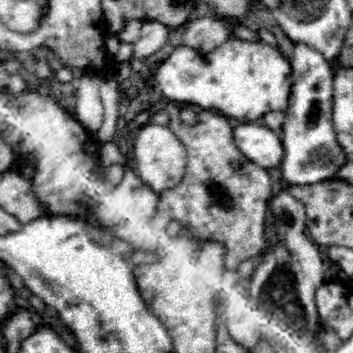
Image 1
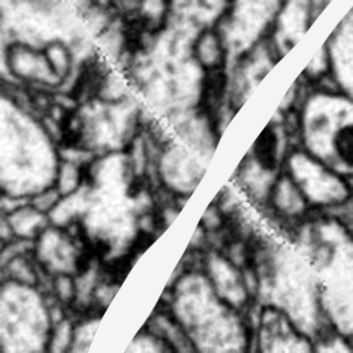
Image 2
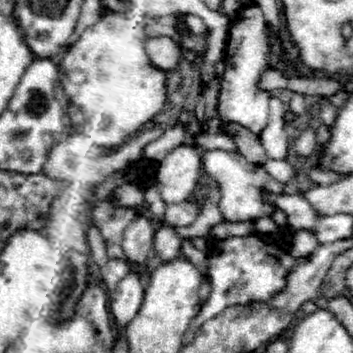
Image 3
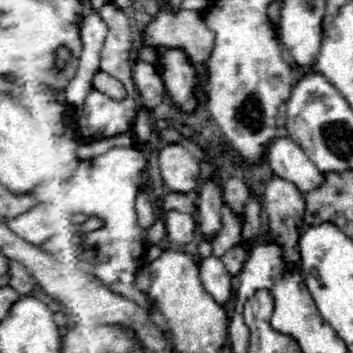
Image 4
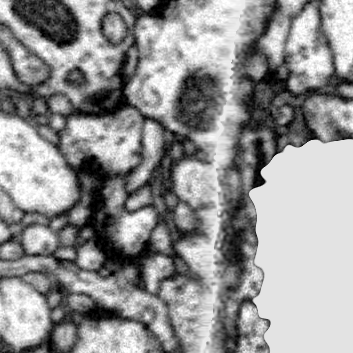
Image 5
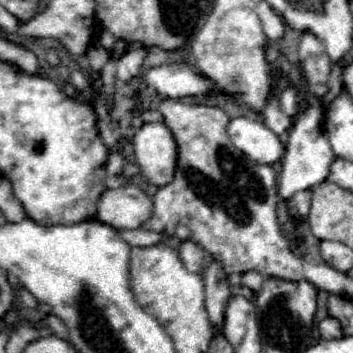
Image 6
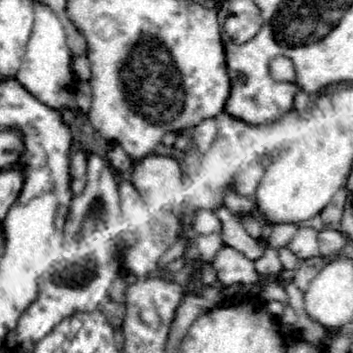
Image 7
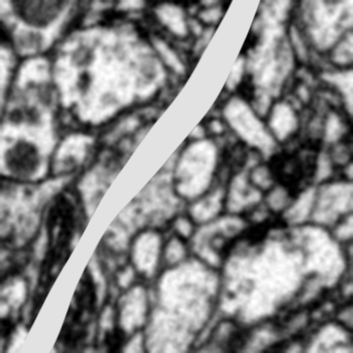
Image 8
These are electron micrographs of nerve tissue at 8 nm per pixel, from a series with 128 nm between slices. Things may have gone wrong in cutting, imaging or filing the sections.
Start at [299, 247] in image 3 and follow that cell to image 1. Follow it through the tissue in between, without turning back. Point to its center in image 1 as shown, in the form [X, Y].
[14, 193]

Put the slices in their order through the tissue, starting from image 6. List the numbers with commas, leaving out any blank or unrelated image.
6, 1, 8, 3, 4, 2, 5, 7

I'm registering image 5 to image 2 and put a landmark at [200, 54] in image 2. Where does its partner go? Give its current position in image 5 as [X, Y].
[216, 70]

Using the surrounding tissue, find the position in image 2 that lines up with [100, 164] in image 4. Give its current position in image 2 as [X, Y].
[96, 166]

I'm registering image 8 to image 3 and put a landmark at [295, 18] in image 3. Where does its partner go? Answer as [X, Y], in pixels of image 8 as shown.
[302, 14]

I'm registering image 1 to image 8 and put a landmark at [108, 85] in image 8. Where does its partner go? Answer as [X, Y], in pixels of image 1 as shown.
[227, 89]

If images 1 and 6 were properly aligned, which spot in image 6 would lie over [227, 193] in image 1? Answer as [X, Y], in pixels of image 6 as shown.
[231, 195]

